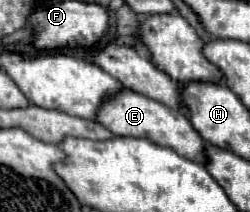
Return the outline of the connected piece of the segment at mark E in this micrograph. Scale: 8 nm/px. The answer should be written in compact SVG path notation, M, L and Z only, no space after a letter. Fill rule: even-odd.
M125 89L117 97L111 97L99 109L97 121L101 125L105 125L107 129L111 129L115 135L121 135L121 137L143 137L143 139L149 139L155 145L175 149L181 157L187 157L187 159L199 161L199 163L207 163L205 141L193 129L189 117L185 113L179 113L177 109L171 109L171 107L159 103L159 101L153 101L153 99L149 99L149 97L141 95L141 93Z

